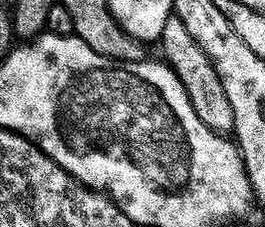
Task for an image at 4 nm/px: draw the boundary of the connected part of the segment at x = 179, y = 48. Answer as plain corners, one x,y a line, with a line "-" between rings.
175,16
166,20
166,28
162,28
158,39
158,47
164,55
163,61
176,73
182,88
186,88
186,96
190,96
190,104
194,112
198,112
198,120
206,124
214,133
223,136
232,134
234,124
234,112
230,108
230,100
226,100
226,92
222,92
222,80
218,80
218,72
214,72
214,64
198,48
196,41
190,37
190,32
186,32
182,20

